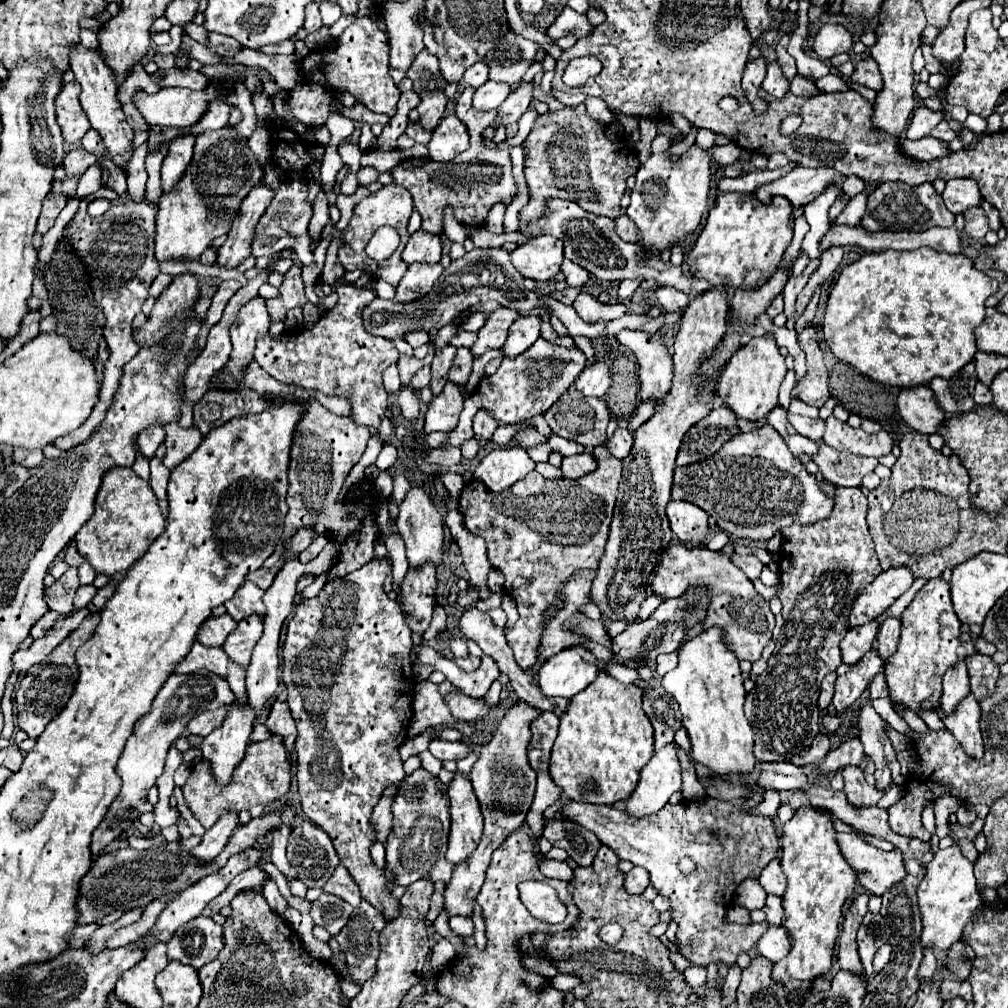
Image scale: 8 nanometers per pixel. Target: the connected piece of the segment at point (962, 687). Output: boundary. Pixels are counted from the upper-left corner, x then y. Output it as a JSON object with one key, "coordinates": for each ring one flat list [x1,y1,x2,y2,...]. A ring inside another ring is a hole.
{"coordinates":[[960,662,960,664,952,666,944,676,944,692,942,692,942,700,940,700,942,710,946,714,952,714,968,692,970,692,970,684,968,684,966,664]]}

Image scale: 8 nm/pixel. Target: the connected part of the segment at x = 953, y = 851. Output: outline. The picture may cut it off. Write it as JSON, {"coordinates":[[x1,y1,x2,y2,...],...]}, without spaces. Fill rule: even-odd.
{"coordinates":[[952,844,934,854,934,860,926,868,926,876,918,886,918,906,922,912,922,936,924,948,950,948,950,944,962,938,962,928,970,922,972,914,982,904,982,896,976,888,974,866,962,856,960,846]]}

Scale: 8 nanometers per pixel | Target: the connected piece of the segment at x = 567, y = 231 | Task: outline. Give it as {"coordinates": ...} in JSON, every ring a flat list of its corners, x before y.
{"coordinates":[[552,198,548,200,548,210,544,218,532,222,532,224,522,224,520,222,520,232,526,236,540,236,540,234,552,234,564,242,564,256,582,268,586,268,592,276,604,282,614,282,614,280,624,280,624,278,646,278,646,280,656,280,660,286,670,284,682,292,686,292,690,298,698,296,700,292,710,290,710,284,706,280,696,280,694,276,686,276,682,268,672,266,670,262,662,262,660,256,642,256,638,250,638,244,630,244,618,238,614,230,614,220,608,216,594,216,592,212,586,212,578,204,570,200,558,200]]}

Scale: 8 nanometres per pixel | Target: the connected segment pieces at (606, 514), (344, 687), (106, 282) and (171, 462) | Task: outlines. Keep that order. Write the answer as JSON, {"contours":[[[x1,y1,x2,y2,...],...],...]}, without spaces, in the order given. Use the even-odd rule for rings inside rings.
{"contours":[[[600,444,592,450,598,468,578,480,560,478,548,480,536,470,532,470,526,478,518,480,508,492,490,492,480,480,470,480,460,494,460,512,464,514,464,524,472,534,478,534,486,540,490,564,504,574,504,592,510,594,518,606,520,620,514,628,506,632,508,646,512,648,518,665,524,670,531,670,536,664,538,640,540,640,540,622,542,612,548,604,554,602,558,588,562,582,570,578,574,570,582,568,598,568,598,562,604,554,604,544,608,538,608,528,612,522,612,512,618,496,618,484,622,476,622,462,610,456,606,444]],[[384,556,384,558,370,560,366,566,362,566,360,570,350,572,342,580,326,582,318,596,308,598,308,600,304,600,302,604,296,606,294,616,288,622,286,642,282,646,282,660,284,660,282,662,282,682,286,684,286,690,288,690,288,700,286,702,292,710,292,716,296,720,296,728,298,728,296,754,298,754,298,794,300,794,302,810,310,818,312,824,322,826,322,830,328,832,328,836,330,836,330,840,332,840,332,844,334,844,334,848,340,856,340,862,348,868,348,872,352,874,352,878,360,886,362,898,368,900,372,906,382,908,386,920,392,920,392,918,398,916,398,900,392,898,392,894,386,890,386,878,384,878,382,870,378,870,374,866,372,858,370,858,370,846,374,844,374,830,370,828,370,812,376,806,378,798,382,796,382,790,404,778,398,748,406,740,406,730,408,730,408,722,412,718,412,700,414,700,414,680,412,680,412,662,410,662,410,650,412,650,412,638,410,636,412,636,412,632,410,632,410,628,406,628,400,604,396,600,390,600,388,594,384,592,384,580,388,578,390,572,392,572,392,558]],[[102,186,96,194,84,198,84,202,80,202,76,216,64,228,62,240,66,240,66,244,70,244,74,248,74,256,78,256,78,260,82,260,82,264,86,264,90,288,94,288,94,300,98,302,98,308,102,308,102,312,104,312,104,318,106,318,104,338,106,338,106,344,110,350,110,360,104,364,104,380,102,380,98,404,94,406,92,414,86,418,86,422,80,428,76,428,74,432,70,432,66,436,60,436,54,442,60,450,68,450,76,444,82,444,86,440,86,436,90,436,98,428,98,424,106,416,106,410,112,404,114,392,118,390,124,364,128,364,140,350,132,338,132,320,142,310,142,304,148,298,148,288,160,272,158,262,154,258,156,210,158,210,158,204,152,204,146,198,142,202,134,202,130,196,118,198,118,196,114,196,114,192,110,188],[92,198,112,200,110,214,106,214,104,220,100,220,100,222,98,222,98,218,92,218,86,212,86,204]],[[176,420,170,422,166,426,166,456,164,456,164,466,166,468,174,468,178,466,182,460,186,460,202,442,202,434,196,428,196,424,184,428,180,426]]]}

